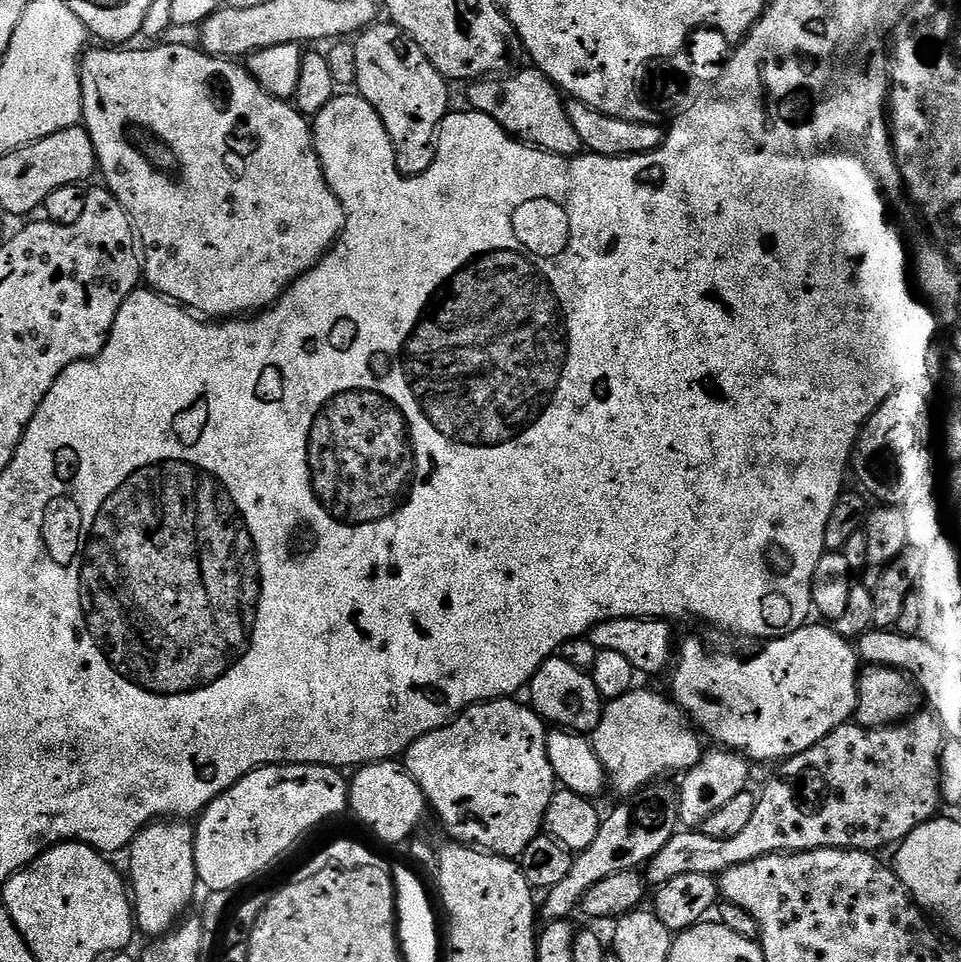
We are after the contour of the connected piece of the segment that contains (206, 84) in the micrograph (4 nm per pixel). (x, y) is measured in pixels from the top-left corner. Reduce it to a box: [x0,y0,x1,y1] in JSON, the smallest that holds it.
[80,42,344,318]

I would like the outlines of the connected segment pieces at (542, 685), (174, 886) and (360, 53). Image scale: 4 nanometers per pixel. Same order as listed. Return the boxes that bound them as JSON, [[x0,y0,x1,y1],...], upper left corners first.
[[531,654,602,734],[126,818,198,938],[354,22,450,176]]

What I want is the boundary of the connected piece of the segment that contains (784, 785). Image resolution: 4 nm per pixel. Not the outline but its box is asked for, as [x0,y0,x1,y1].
[646,719,942,886]

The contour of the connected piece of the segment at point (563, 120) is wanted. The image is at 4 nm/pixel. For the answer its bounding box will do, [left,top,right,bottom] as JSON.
[467,67,581,158]

